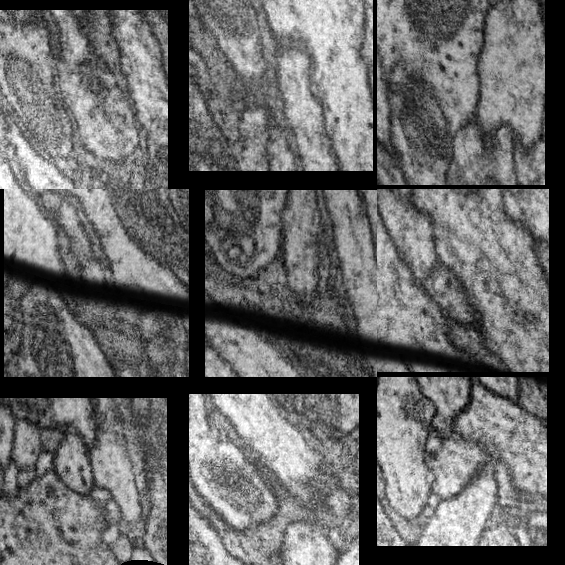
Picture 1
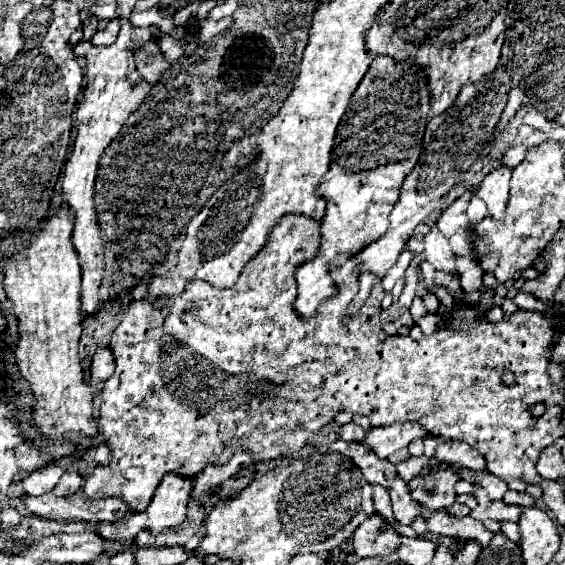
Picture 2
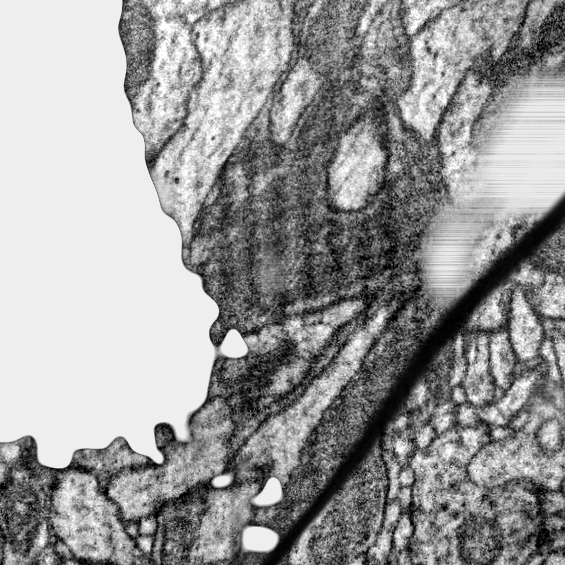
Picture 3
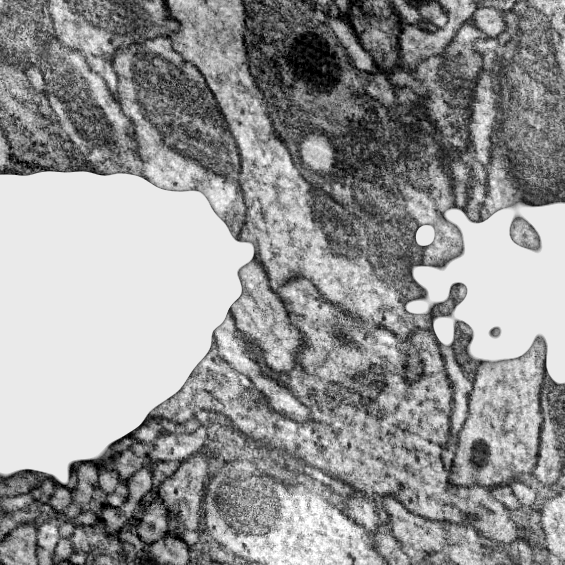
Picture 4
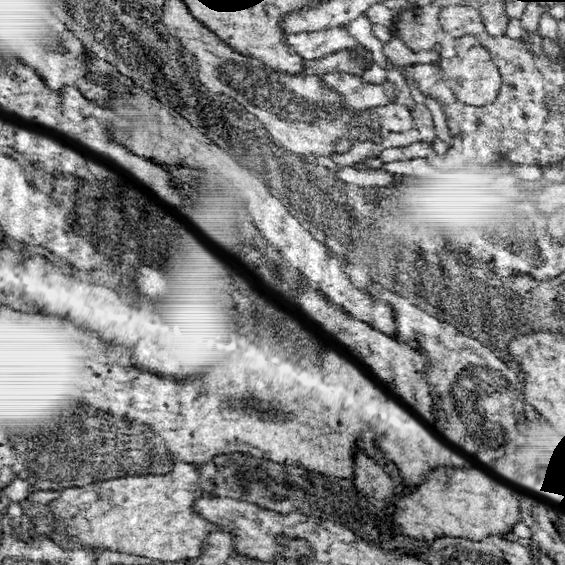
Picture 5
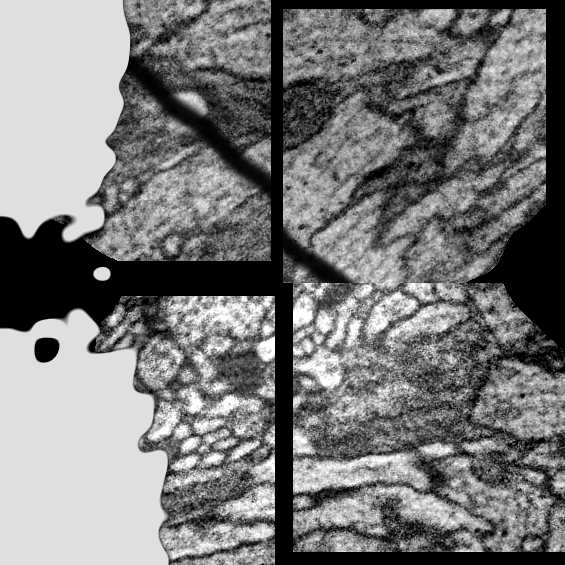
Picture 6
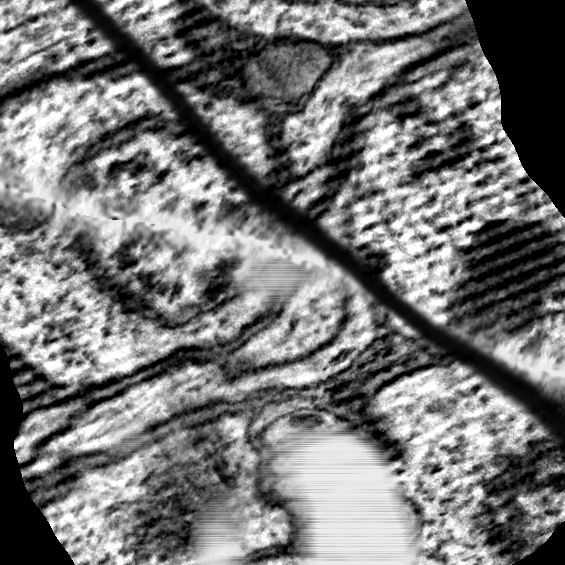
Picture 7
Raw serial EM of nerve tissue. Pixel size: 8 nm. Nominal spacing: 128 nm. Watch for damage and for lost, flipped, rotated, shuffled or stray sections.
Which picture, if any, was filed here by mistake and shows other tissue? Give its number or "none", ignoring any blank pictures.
7

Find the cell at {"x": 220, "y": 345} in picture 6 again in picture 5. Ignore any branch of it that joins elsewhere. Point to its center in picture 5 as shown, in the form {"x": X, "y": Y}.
{"x": 538, "y": 116}

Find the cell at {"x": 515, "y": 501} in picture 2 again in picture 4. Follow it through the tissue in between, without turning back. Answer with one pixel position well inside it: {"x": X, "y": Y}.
{"x": 13, "y": 504}

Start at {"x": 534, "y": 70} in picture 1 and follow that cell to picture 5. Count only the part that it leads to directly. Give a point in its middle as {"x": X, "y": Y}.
{"x": 155, "y": 516}

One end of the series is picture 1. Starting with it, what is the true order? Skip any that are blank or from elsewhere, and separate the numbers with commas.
1, 3, 5, 6, 4, 2

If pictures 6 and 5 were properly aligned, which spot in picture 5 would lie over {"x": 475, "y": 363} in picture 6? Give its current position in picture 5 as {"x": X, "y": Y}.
{"x": 534, "y": 297}

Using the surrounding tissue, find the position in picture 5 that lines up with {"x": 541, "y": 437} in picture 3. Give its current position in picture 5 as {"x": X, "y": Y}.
{"x": 459, "y": 23}

